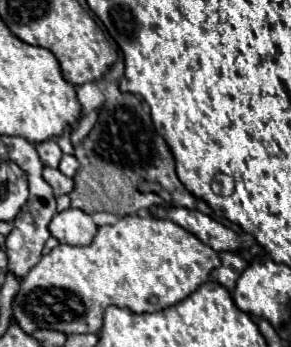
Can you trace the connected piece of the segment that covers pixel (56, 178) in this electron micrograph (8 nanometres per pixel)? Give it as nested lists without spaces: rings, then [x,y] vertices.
[[[46,166],[44,168],[44,180],[52,186],[52,190],[54,190],[54,196],[62,196],[62,194],[70,194],[72,192],[72,188],[74,188],[74,184],[72,184],[72,178],[68,178],[68,176],[64,176],[58,168],[50,168],[50,166]]]

